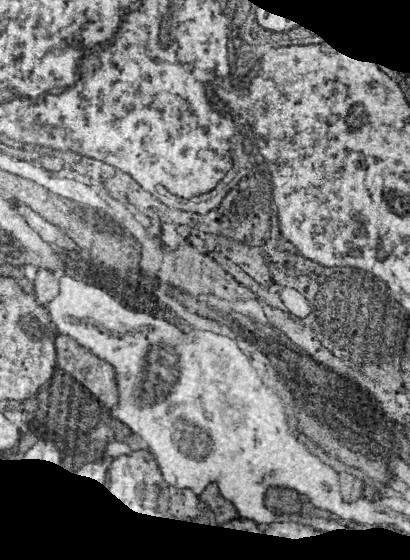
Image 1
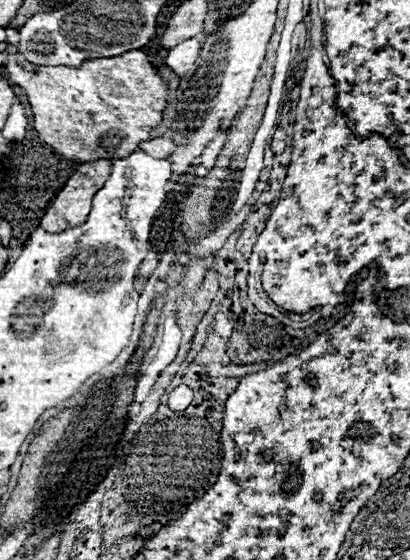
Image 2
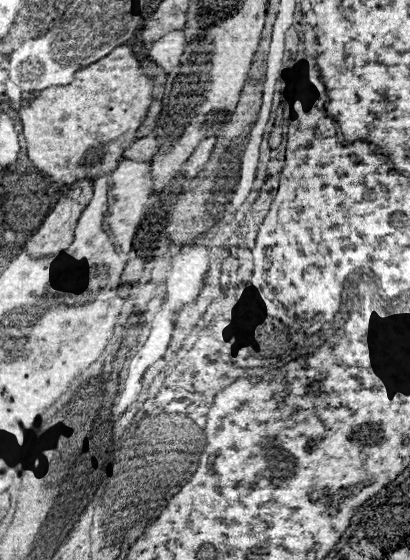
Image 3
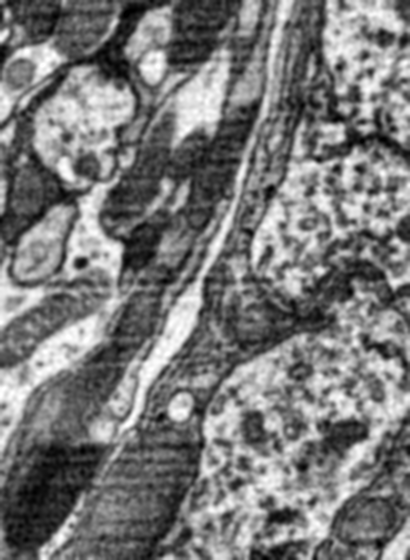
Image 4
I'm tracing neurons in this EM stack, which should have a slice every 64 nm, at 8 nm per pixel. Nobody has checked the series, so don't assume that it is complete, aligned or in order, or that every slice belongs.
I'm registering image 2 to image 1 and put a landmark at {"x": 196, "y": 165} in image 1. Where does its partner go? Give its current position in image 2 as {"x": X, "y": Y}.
{"x": 293, "y": 282}

